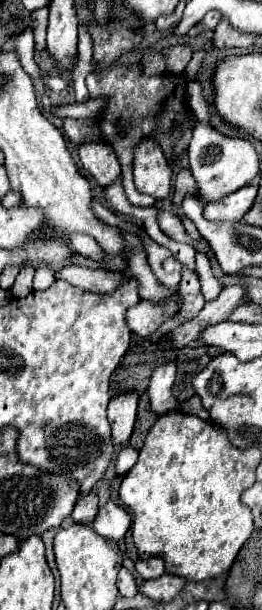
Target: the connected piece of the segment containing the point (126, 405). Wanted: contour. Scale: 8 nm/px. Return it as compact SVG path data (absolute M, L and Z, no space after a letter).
M137 392L115 396L109 402L109 422L113 428L113 444L127 444L133 432L135 414L137 414Z

